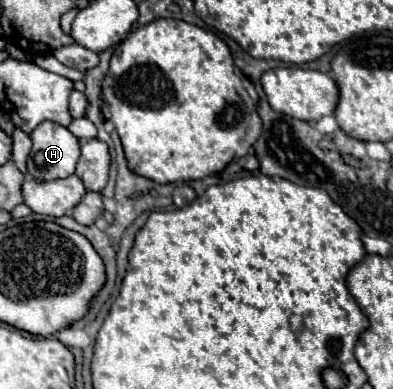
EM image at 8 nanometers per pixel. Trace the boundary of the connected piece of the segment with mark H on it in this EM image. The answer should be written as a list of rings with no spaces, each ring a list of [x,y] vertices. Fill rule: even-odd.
[[[51,121],[41,123],[33,133],[33,149],[27,159],[27,175],[35,181],[63,179],[75,173],[79,159],[77,137]]]

